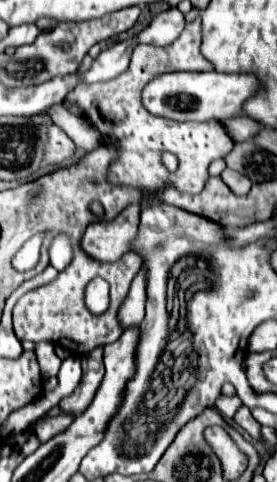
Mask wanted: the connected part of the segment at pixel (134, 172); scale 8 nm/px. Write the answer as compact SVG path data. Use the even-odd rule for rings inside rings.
M196 18L194 22L190 22L186 26L186 30L180 34L180 38L174 40L166 48L138 44L134 48L130 68L124 74L120 74L118 78L104 82L104 84L96 84L96 86L88 86L84 82L78 82L74 86L74 90L68 92L68 96L64 98L68 104L78 106L86 118L96 108L98 116L104 122L112 124L112 130L100 130L102 142L106 146L114 146L118 150L118 158L112 160L108 166L106 180L112 186L138 190L142 194L142 200L140 200L142 206L164 204L162 192L166 188L174 188L180 194L192 194L192 196L202 192L206 180L210 178L210 174L208 174L210 162L218 160L218 158L226 158L226 154L234 146L232 138L226 134L222 124L218 124L216 120L210 120L204 126L194 126L190 122L176 122L170 118L154 118L154 114L150 114L142 106L140 94L142 94L144 86L150 80L154 80L154 76L160 76L166 72L186 72L186 70L210 72L210 70L214 70L214 66L202 56L200 44L202 44L202 20ZM162 150L174 152L174 156L178 158L180 166L176 172L170 174L162 166L162 162L160 162Z

